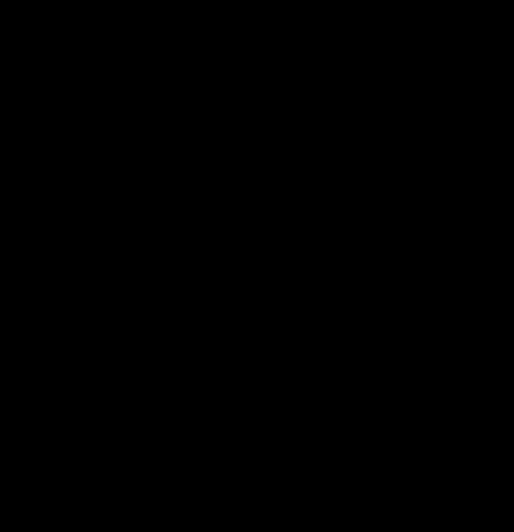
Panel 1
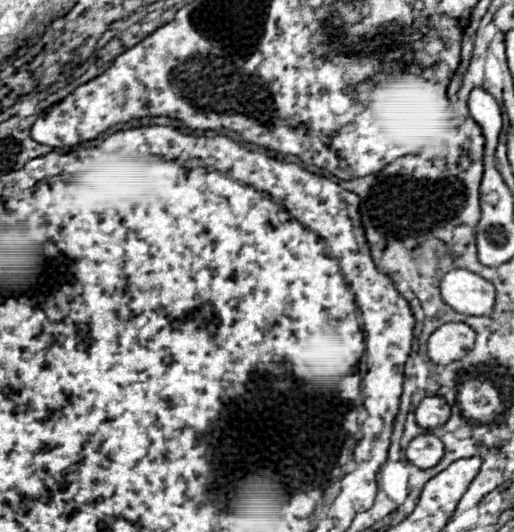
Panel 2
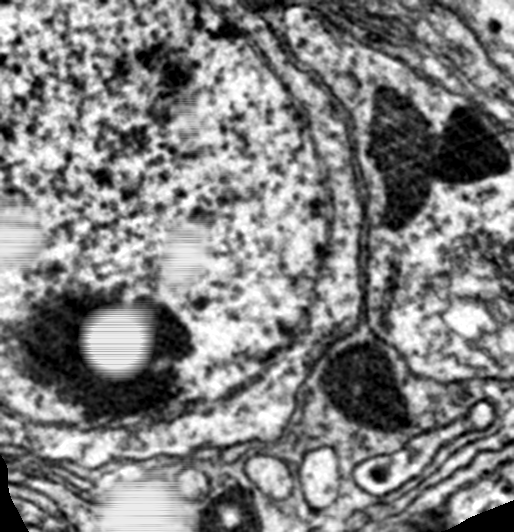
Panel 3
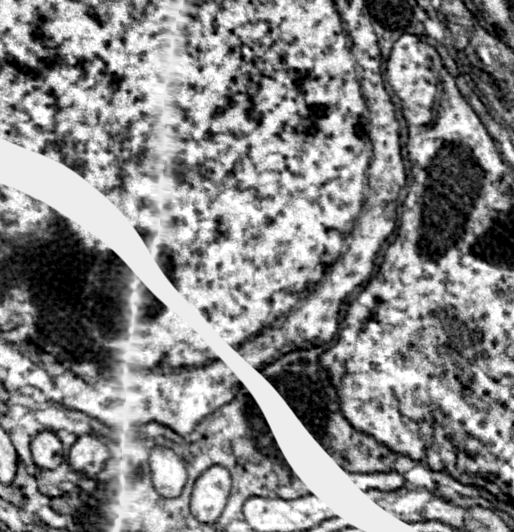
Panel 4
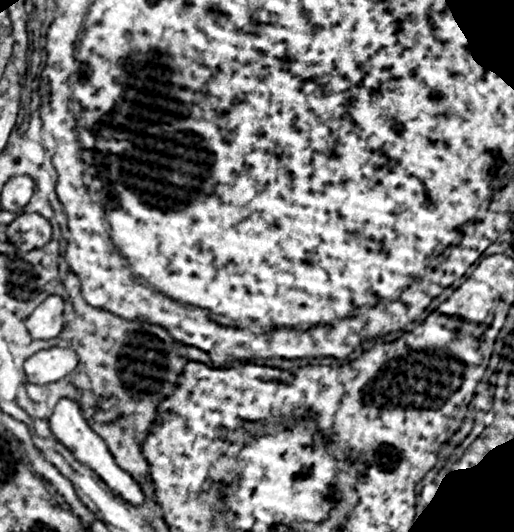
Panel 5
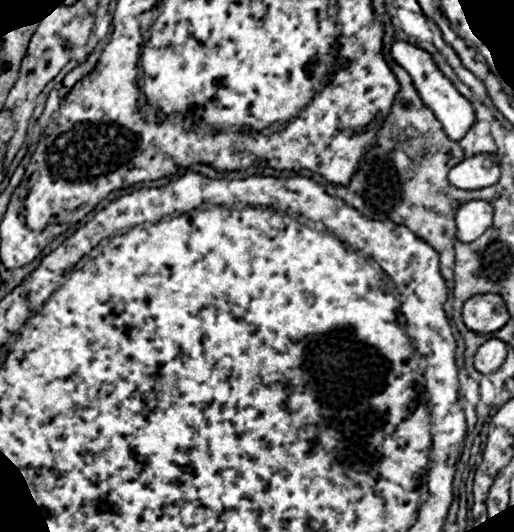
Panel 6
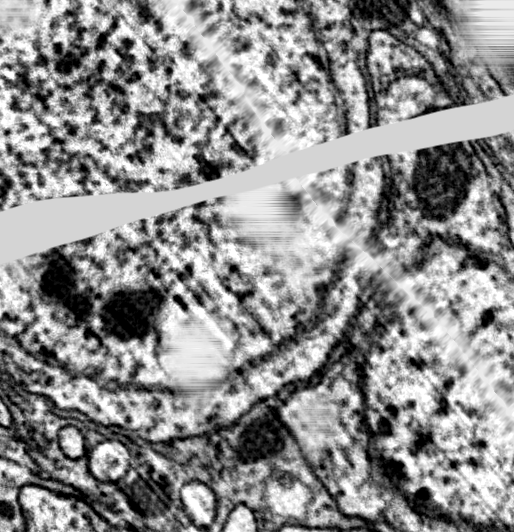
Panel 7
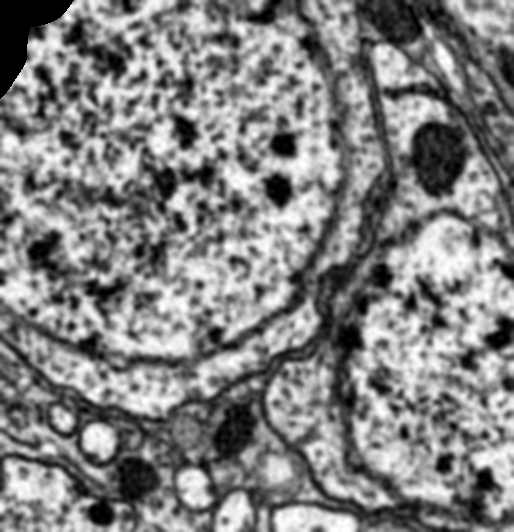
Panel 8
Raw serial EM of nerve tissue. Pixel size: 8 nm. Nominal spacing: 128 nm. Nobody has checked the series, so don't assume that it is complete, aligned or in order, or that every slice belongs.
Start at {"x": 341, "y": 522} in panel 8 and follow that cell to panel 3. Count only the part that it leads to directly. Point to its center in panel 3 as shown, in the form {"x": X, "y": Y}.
{"x": 379, "y": 475}

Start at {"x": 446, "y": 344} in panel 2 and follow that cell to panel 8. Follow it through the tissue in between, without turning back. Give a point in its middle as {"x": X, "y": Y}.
{"x": 196, "y": 491}

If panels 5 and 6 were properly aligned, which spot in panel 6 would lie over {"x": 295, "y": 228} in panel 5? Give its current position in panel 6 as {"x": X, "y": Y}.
{"x": 217, "y": 302}

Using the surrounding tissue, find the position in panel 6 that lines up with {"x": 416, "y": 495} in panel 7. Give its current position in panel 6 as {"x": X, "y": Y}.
{"x": 354, "y": 37}

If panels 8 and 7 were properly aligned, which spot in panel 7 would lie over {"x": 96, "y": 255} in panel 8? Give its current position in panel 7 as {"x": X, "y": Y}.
{"x": 107, "y": 281}

